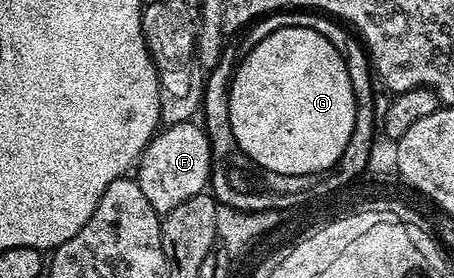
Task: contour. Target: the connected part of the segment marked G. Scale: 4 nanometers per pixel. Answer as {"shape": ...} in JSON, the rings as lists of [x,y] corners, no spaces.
{"shape":[[[282,27],[272,32],[241,55],[229,91],[228,112],[234,145],[270,176],[325,175],[338,165],[356,124],[356,91],[352,88],[352,80],[348,80],[348,68],[344,68],[340,52],[336,52],[319,32],[304,27]]]}

